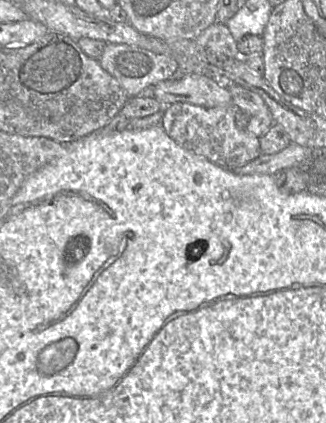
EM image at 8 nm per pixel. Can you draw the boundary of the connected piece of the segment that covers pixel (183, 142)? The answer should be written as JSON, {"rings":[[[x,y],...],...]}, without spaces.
{"rings":[[[173,103],[164,107],[160,126],[182,148],[222,168],[243,166],[262,154],[259,138],[236,126],[233,106],[206,108],[190,103]]]}

